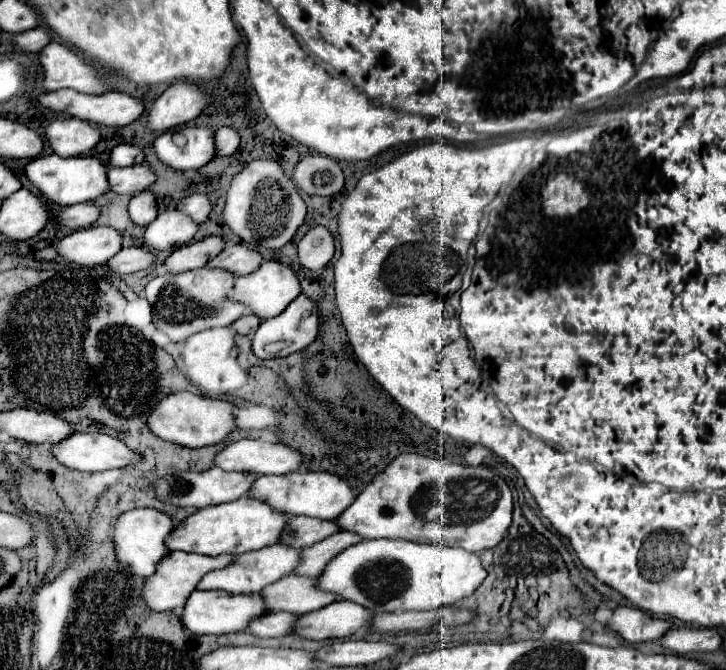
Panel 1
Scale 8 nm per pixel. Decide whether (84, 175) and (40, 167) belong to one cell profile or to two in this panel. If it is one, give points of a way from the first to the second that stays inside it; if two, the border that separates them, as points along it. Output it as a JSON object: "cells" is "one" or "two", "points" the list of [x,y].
{"cells":"one","points":[[69,171]]}

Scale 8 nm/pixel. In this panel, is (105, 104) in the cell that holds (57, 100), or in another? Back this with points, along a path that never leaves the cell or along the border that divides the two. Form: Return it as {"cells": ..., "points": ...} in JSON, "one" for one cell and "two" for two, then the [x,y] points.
{"cells":"one","points":[[66,97]]}

